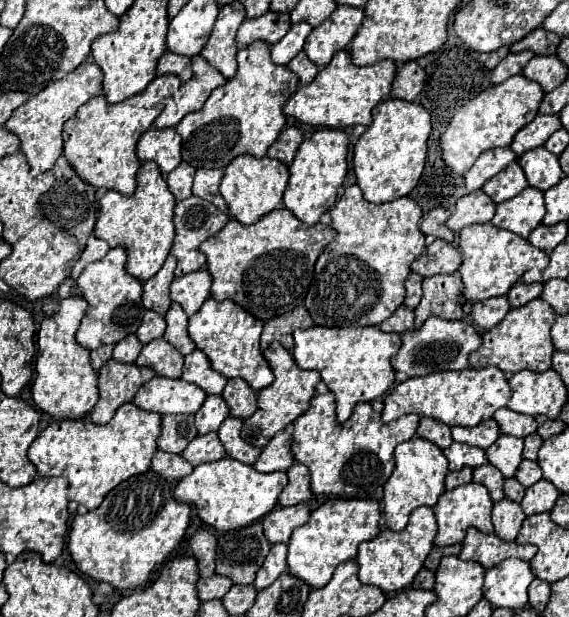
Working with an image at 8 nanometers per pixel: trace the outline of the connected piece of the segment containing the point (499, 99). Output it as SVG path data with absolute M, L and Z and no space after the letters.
M515 75L499 85L493 85L479 93L475 99L467 101L451 119L445 133L441 135L441 153L445 165L453 173L465 173L475 159L495 147L511 145L515 133L525 127L537 115L539 103L543 99L543 91L535 81L525 79L523 75Z

